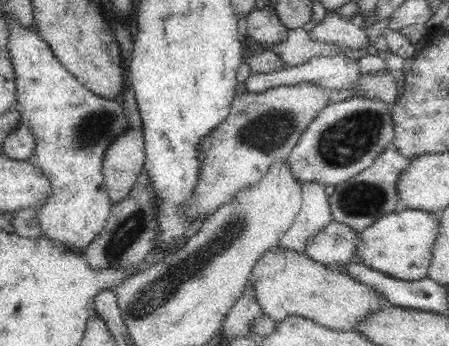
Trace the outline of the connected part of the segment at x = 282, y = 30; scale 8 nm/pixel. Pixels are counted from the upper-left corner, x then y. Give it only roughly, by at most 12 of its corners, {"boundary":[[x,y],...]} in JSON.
{"boundary":[[268,7],[254,10],[246,32],[259,46],[286,42],[289,29]]}

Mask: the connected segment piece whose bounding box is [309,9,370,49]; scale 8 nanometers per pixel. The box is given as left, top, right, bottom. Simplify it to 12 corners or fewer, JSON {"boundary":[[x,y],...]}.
{"boundary":[[338,9],[309,31],[312,39],[355,49],[370,46],[365,31]]}

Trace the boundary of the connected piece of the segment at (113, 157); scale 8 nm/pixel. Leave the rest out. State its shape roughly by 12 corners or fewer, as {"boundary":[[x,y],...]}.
{"boundary":[[140,130],[104,151],[112,204],[128,198],[145,163]]}

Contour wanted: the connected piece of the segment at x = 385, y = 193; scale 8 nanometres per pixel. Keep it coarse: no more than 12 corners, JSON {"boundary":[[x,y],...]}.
{"boundary":[[388,145],[330,195],[334,221],[360,234],[402,206],[411,159]]}

